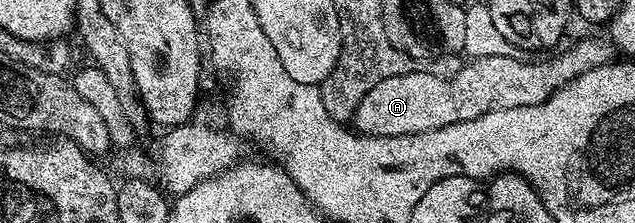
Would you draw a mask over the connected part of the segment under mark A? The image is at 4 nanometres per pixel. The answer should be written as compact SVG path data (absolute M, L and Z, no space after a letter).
M607 37L584 38L581 42L574 43L569 50L562 51L557 58L550 59L549 62L523 62L522 59L511 58L508 54L488 54L485 58L474 59L473 62L465 61L460 71L451 76L433 74L427 69L418 68L402 76L381 78L368 89L366 96L362 96L354 115L355 129L361 134L370 136L401 138L404 134L421 134L450 124L481 118L486 112L530 108L534 104L545 102L551 94L555 94L567 82L572 82L578 76L594 68L607 65L608 62L613 61L613 58L614 47Z

